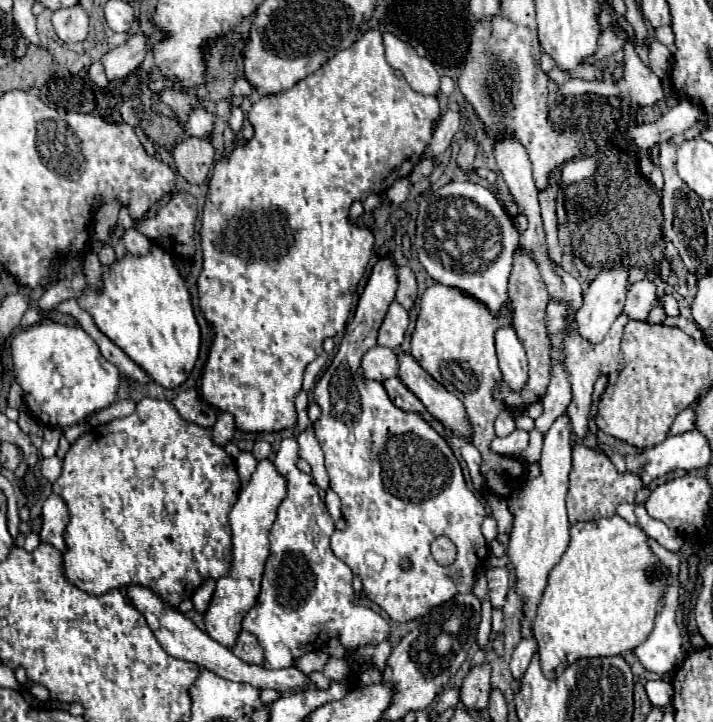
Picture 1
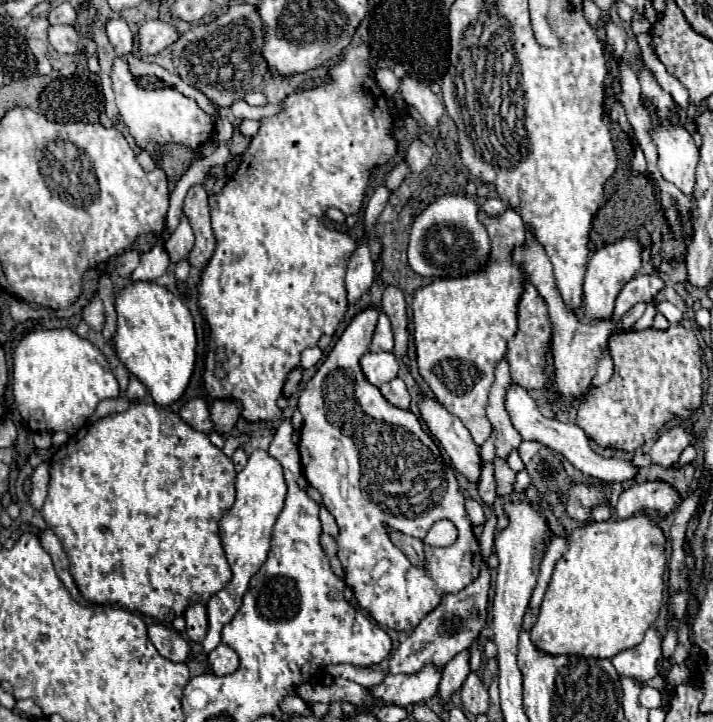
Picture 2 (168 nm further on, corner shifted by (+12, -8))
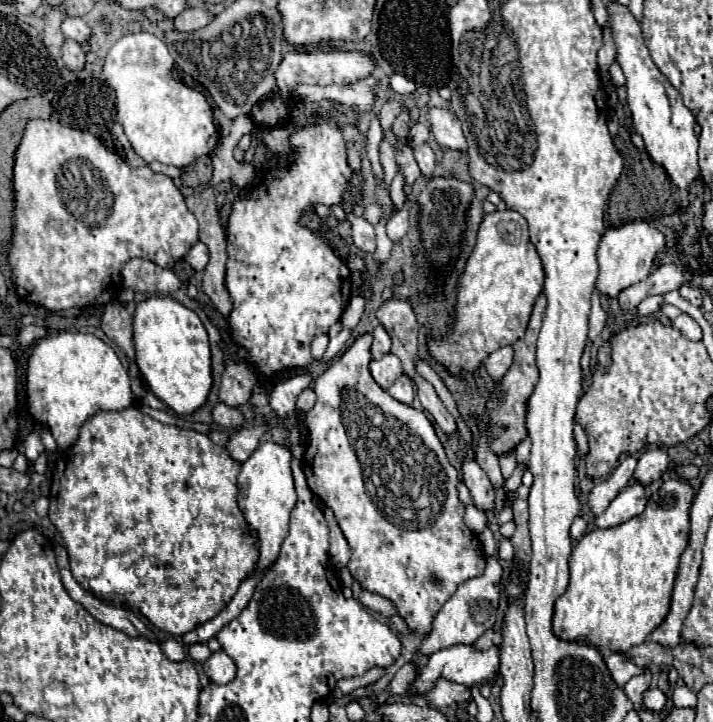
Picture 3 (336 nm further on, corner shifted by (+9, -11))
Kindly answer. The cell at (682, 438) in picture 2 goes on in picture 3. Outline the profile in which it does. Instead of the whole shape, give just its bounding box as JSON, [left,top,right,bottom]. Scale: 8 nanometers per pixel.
[635,449,669,485]

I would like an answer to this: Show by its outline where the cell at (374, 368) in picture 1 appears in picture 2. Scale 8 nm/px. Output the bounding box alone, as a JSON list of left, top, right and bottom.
[360,352,398,386]

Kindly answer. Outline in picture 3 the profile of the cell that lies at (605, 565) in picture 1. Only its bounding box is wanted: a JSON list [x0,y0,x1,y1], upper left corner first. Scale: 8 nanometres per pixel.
[553,481,693,653]

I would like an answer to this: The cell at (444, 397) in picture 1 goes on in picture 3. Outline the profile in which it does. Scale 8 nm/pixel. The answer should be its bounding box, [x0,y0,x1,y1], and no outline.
[461,457,495,511]

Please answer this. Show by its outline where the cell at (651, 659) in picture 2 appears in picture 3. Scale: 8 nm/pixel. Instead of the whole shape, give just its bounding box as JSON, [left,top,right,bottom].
[605,653,645,687]

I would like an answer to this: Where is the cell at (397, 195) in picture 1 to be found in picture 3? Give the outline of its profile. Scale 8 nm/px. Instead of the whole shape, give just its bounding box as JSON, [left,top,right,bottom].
[409,123,429,149]

